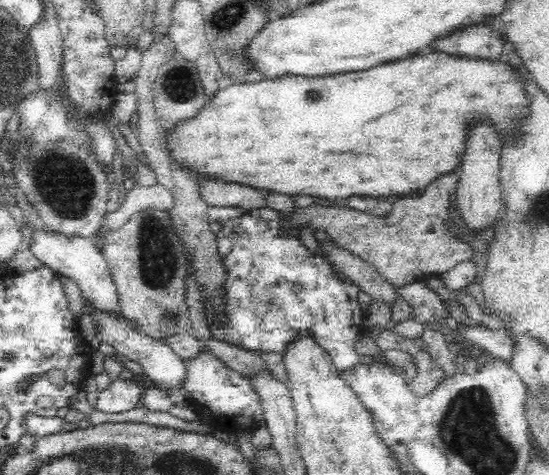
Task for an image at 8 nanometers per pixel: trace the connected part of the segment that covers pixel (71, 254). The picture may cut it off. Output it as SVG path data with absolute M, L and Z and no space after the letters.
M36 231L34 242L29 250L47 268L58 272L59 276L69 276L75 282L84 307L93 310L94 313L106 315L108 319L124 319L118 290L109 272L107 261L102 256L102 252L95 252L90 238L84 240L74 238L73 240L73 238L65 238L61 234Z

